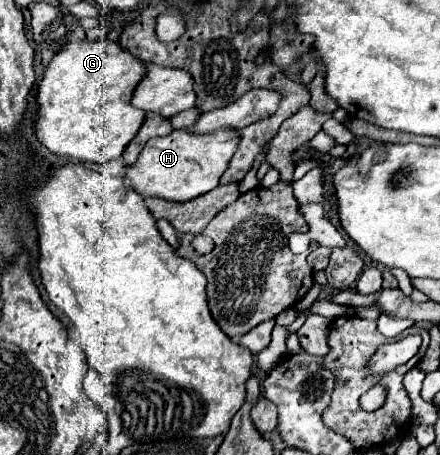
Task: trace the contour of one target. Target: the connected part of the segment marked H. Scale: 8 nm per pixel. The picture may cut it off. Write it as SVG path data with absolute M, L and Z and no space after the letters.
M173 130L169 136L151 138L141 150L137 162L127 166L125 178L141 196L157 196L169 202L193 200L219 186L219 178L237 150L237 136L237 130L217 130L213 134Z

